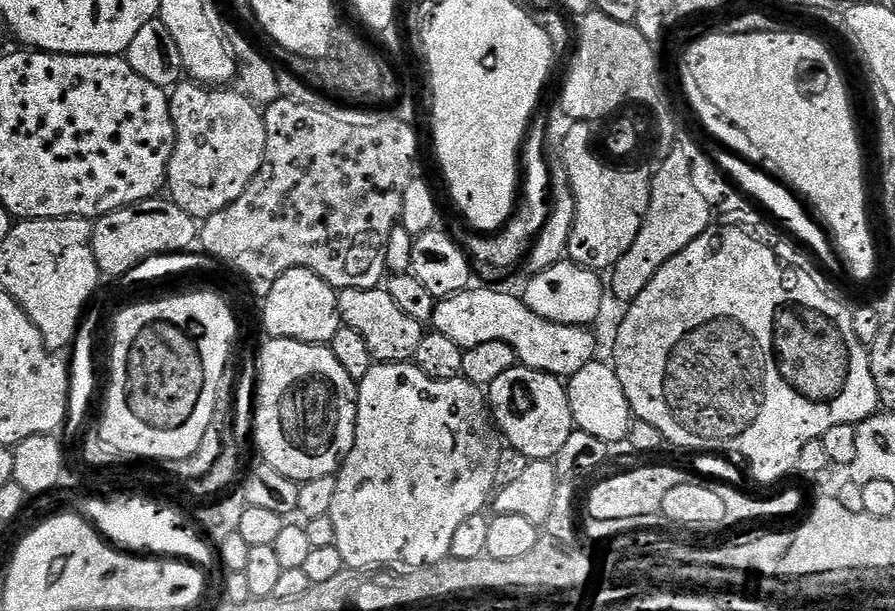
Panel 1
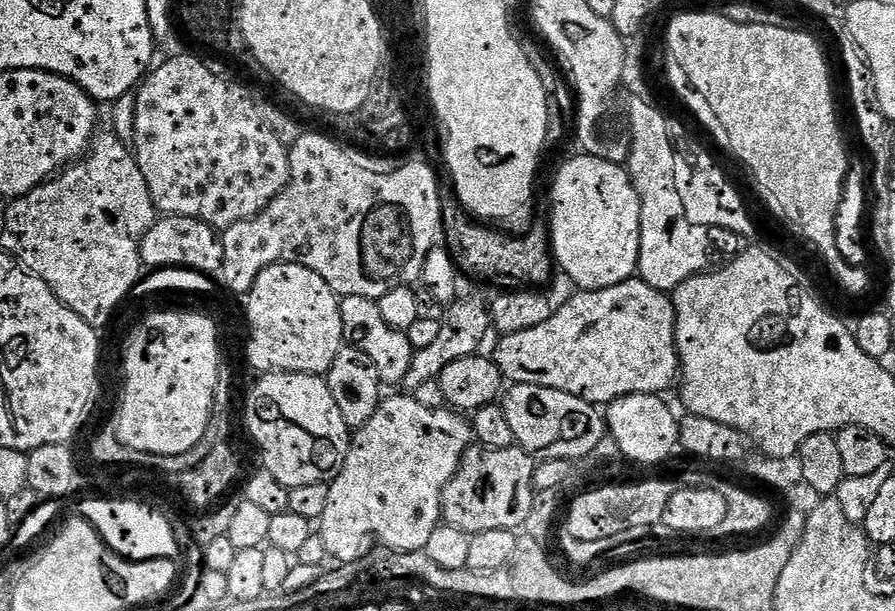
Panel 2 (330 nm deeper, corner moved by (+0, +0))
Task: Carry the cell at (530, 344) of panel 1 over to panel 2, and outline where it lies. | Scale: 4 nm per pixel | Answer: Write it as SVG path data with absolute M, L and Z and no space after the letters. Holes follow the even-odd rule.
M633 278L618 286L593 292L580 290L575 294L561 308L559 305L542 326L497 339L494 359L505 381L562 390L597 406L607 406L630 394L664 394L671 384L673 387L677 383L680 356L676 353L676 311L669 293L654 290L645 280Z

